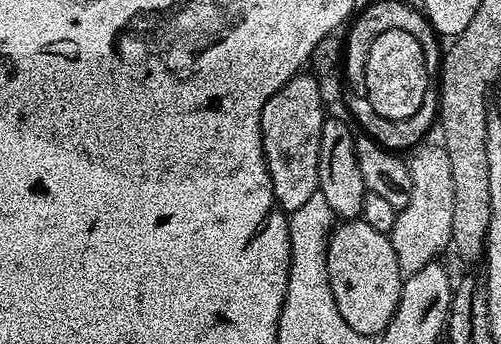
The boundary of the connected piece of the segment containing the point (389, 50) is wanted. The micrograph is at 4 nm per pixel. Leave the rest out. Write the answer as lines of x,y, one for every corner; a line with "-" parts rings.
387,30
379,34
379,38
371,45
371,52
367,57
363,92
369,97
371,106
383,118
388,120
411,118
411,114
415,114
415,110
423,106
423,98
431,87
429,76
431,70
425,64
423,50
416,35
403,30

